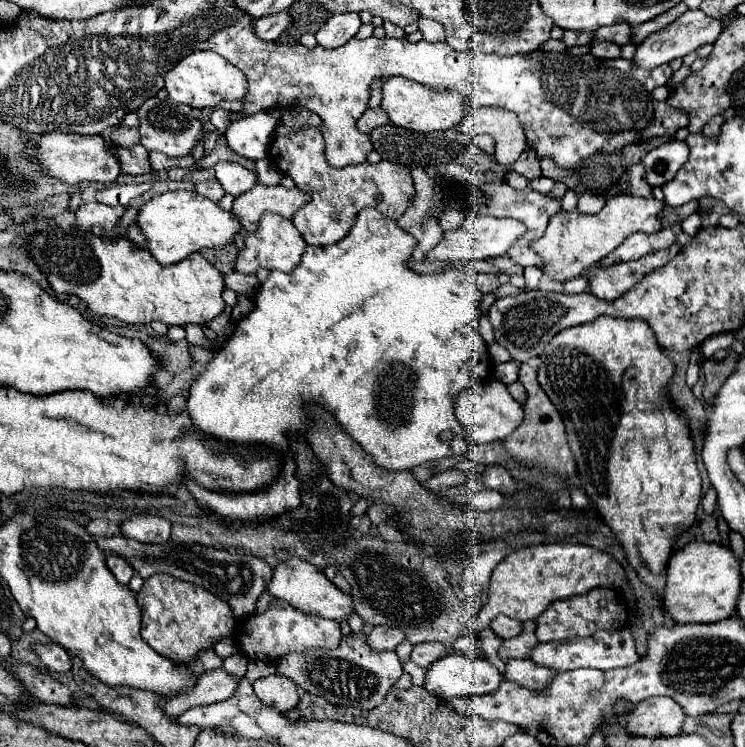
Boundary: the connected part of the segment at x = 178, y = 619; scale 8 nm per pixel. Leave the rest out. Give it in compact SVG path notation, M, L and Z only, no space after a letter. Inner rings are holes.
M153 575L145 581L139 597L155 595L163 603L163 613L157 621L149 621L143 615L141 637L163 657L171 659L179 665L189 665L199 657L201 651L211 649L221 637L227 637L233 631L233 613L229 605L217 595L197 589L197 585L189 585L183 581L173 581L171 577Z

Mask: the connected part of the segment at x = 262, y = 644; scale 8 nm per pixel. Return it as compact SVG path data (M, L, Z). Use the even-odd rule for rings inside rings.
M279 599L265 613L251 615L249 619L245 619L237 631L239 649L247 657L253 657L259 661L275 661L291 651L305 651L305 649L317 649L317 647L331 649L333 645L337 645L339 639L341 639L341 629L337 621L305 615Z

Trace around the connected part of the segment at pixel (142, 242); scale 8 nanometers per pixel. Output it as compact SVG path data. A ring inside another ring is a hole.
M137 225L127 228L127 239L137 248L146 248L147 240L143 233L137 233Z

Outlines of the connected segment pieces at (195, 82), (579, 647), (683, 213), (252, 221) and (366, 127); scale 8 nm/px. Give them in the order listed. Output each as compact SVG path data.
M195 51L183 57L173 69L165 73L165 89L169 93L169 99L173 99L175 103L203 109L221 101L241 101L245 97L245 75L217 53Z
M615 629L615 631L597 631L591 637L571 637L565 641L549 641L549 643L537 643L531 649L529 659L535 665L541 667L549 667L555 671L571 671L571 669L579 669L579 667L593 667L593 669L615 669L615 667L625 667L625 665L633 665L633 661L639 659L637 651L635 651L635 643L631 637L631 631L625 629Z
M689 201L685 205L681 205L681 207L669 207L669 205L665 205L663 211L661 211L661 217L659 217L661 219L661 227L669 227L673 223L681 223L685 217L695 213L697 207L699 207L697 201Z
M257 183L253 189L233 201L231 211L245 231L253 231L257 229L257 221L263 213L277 213L285 219L291 219L307 201L309 195L297 187L285 189L283 185Z
M377 107L377 109L367 109L367 111L361 115L361 119L359 119L359 129L361 129L363 133L369 133L373 127L379 127L379 125L383 125L383 123L387 123L387 117L381 113L381 107Z

